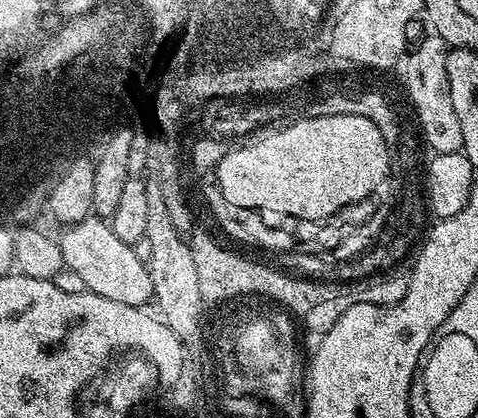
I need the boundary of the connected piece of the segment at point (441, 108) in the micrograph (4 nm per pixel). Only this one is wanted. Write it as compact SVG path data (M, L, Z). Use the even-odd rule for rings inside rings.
M434 32L419 42L419 47L408 49L397 63L399 82L407 89L410 109L423 121L424 130L431 145L438 147L438 154L457 154L462 151L461 123L453 109L453 96L449 96L449 76L445 72L445 60L449 47Z

